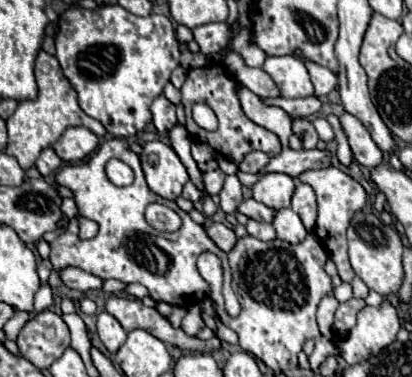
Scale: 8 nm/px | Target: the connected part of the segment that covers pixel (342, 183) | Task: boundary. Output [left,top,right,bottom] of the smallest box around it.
[299,166,367,282]

